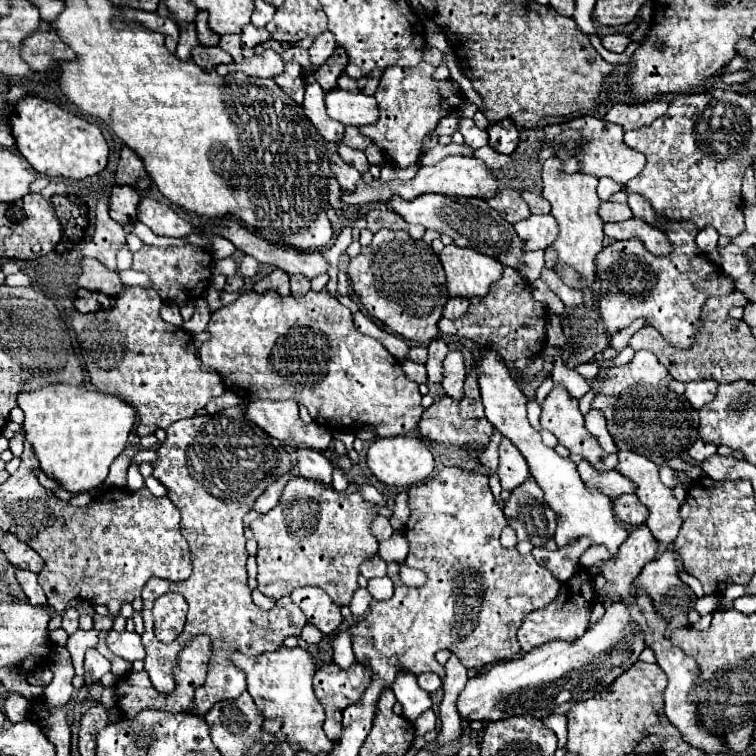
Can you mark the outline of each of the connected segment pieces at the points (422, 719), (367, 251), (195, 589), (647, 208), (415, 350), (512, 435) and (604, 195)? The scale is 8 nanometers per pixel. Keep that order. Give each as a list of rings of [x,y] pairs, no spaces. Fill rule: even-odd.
[[[432,709],[425,711],[413,723],[416,736],[423,737],[427,732],[434,730],[436,727],[436,720],[436,715]]]
[[[381,228],[373,236],[373,242],[361,248],[361,254],[349,262],[347,276],[355,296],[367,308],[369,316],[381,320],[395,334],[419,344],[439,336],[437,322],[449,300],[447,280],[439,256],[423,240],[417,242],[405,232]]]
[[[245,402],[217,414],[193,416],[179,420],[167,428],[167,440],[157,448],[153,476],[167,486],[169,500],[181,512],[181,534],[189,544],[193,558],[193,574],[185,582],[169,582],[151,578],[143,588],[143,646],[147,650],[145,670],[157,692],[173,692],[173,668],[177,656],[191,636],[207,634],[213,644],[209,672],[205,686],[195,692],[195,714],[205,716],[209,708],[221,700],[239,698],[245,690],[245,672],[231,662],[233,652],[257,656],[275,652],[287,636],[299,636],[307,624],[305,614],[291,602],[289,596],[279,600],[279,606],[269,612],[261,610],[251,600],[247,586],[247,550],[243,540],[243,516],[251,510],[253,502],[273,484],[281,474],[289,472],[291,456],[279,440],[267,436],[259,426],[245,418]],[[177,592],[189,604],[187,622],[183,632],[169,644],[163,644],[153,634],[153,602],[167,594]]]
[[[625,186],[621,188],[625,194],[627,194],[627,204],[629,208],[633,210],[633,216],[635,218],[643,218],[645,222],[649,222],[651,226],[657,226],[657,216],[653,212],[653,206],[643,198],[643,196],[637,196],[633,192],[629,192]]]
[[[411,346],[407,352],[407,360],[417,362],[417,364],[425,364],[427,360],[427,348],[425,346]]]
[[[483,348],[481,356],[477,360],[477,382],[479,382],[479,392],[483,398],[485,406],[485,418],[497,428],[503,436],[507,436],[519,452],[525,456],[529,464],[531,476],[537,480],[537,484],[545,492],[545,500],[551,506],[555,514],[559,514],[559,524],[555,532],[555,542],[557,546],[565,546],[569,540],[589,536],[591,544],[603,544],[611,552],[611,556],[617,554],[617,548],[625,542],[627,530],[621,528],[613,516],[611,500],[603,492],[591,492],[583,484],[583,480],[577,474],[577,466],[569,458],[561,458],[553,448],[547,448],[541,442],[541,434],[533,430],[533,426],[527,420],[527,398],[523,390],[519,388],[517,380],[509,372],[507,364],[499,358],[499,354],[493,348]]]
[[[599,178],[599,188],[597,188],[597,192],[599,192],[599,198],[601,198],[601,200],[609,200],[609,196],[615,194],[615,192],[619,192],[619,188],[621,188],[621,184],[613,182],[611,178]]]

